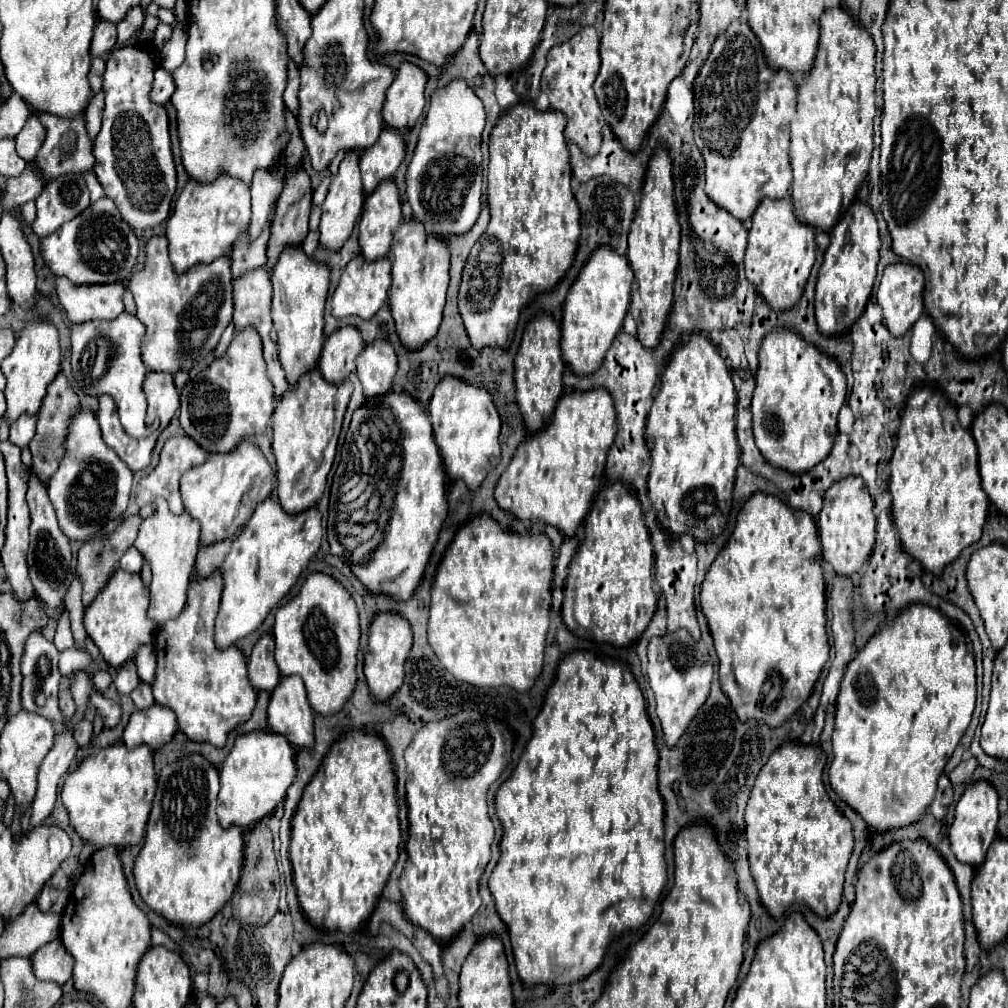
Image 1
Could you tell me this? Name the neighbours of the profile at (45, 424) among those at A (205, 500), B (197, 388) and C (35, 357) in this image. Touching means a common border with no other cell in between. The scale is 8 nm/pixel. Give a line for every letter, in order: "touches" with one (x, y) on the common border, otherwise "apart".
A: apart
B: apart
C: touches (46, 393)

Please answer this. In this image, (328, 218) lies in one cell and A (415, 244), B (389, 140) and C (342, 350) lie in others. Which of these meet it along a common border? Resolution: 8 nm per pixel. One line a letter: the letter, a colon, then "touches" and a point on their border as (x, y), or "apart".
A: apart
B: touches (360, 174)
C: apart

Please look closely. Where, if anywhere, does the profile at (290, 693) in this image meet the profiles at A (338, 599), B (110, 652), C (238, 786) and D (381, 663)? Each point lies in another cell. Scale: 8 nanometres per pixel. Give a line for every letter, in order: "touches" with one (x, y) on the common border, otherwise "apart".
A: touches (305, 689)
B: apart
C: touches (284, 738)
D: apart

